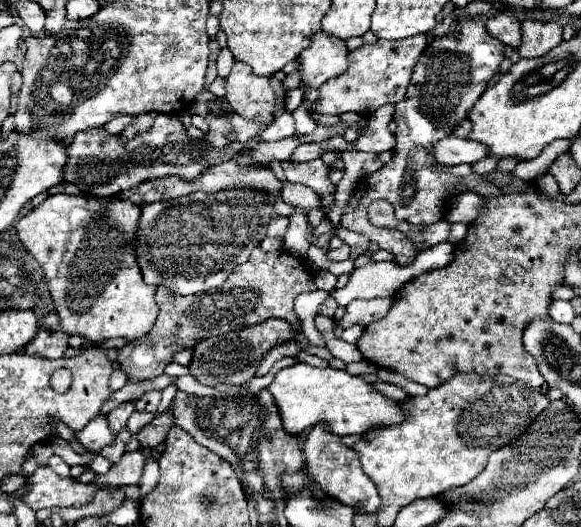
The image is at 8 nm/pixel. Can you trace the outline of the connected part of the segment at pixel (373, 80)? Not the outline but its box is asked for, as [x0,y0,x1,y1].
[315,35,425,117]

